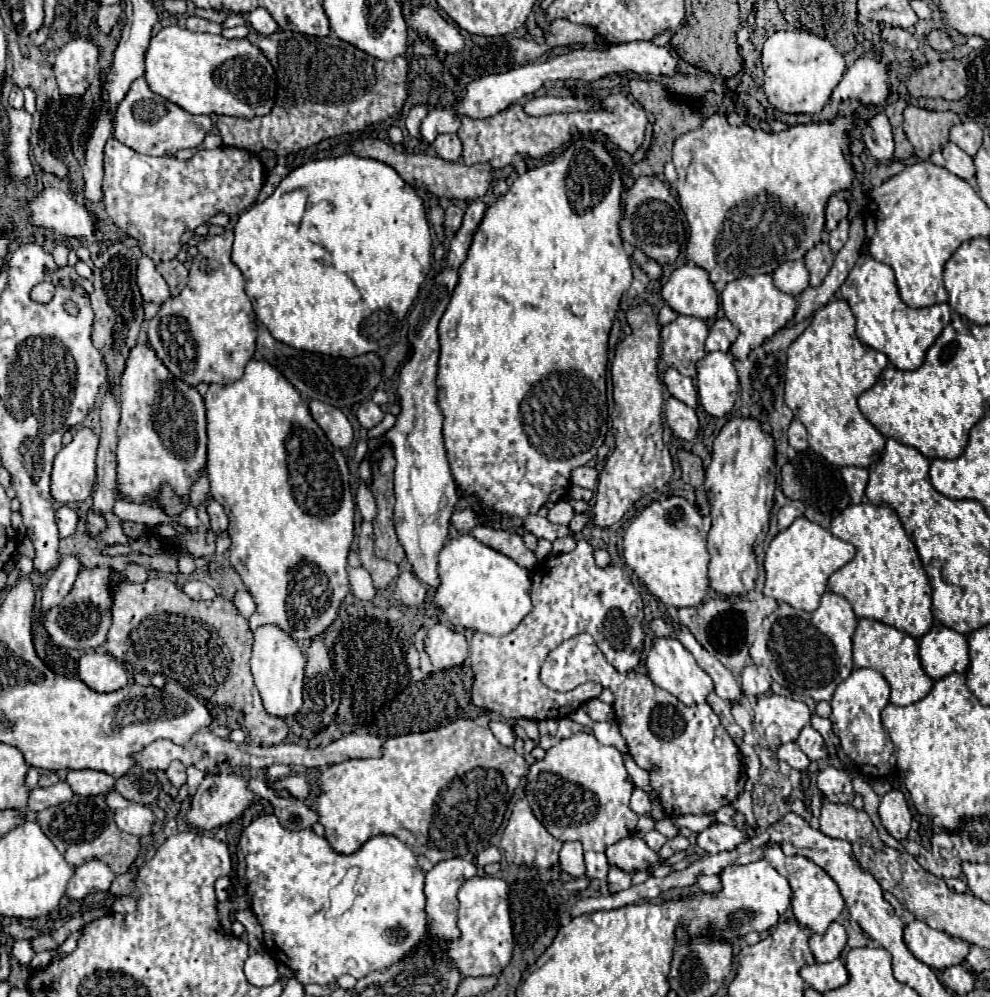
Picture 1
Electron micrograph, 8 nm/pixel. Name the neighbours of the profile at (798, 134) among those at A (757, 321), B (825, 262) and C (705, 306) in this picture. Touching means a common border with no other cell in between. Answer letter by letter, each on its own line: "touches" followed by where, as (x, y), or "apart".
A: touches (750, 275)
B: touches (812, 248)
C: touches (704, 269)

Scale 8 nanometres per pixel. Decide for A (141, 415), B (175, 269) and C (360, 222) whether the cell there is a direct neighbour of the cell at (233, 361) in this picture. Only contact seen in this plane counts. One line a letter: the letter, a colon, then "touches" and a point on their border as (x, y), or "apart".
A: touches (166, 366)
B: touches (185, 285)
C: touches (241, 274)

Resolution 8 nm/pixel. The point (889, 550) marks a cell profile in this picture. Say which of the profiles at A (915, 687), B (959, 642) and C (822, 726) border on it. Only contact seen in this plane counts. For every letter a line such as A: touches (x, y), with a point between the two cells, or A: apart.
A: touches (891, 626)
B: touches (927, 632)
C: apart

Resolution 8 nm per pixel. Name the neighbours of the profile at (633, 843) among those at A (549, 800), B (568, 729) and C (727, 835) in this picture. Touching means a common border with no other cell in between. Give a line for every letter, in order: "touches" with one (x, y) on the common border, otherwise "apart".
A: touches (619, 841)
B: apart
C: apart

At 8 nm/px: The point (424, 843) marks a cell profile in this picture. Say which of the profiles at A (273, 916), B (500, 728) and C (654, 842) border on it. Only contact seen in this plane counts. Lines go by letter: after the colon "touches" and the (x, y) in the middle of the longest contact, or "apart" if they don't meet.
A: touches (367, 840)
B: touches (497, 738)
C: apart

